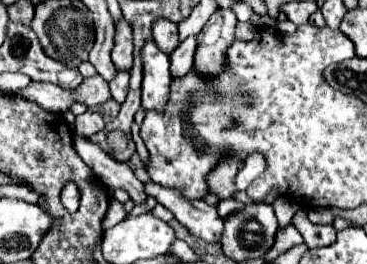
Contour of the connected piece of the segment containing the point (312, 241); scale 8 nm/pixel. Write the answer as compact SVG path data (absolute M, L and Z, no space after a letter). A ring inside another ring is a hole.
M298 208L292 224L304 236L304 242L306 242L308 248L322 248L322 246L334 244L334 228L330 224L312 224L306 218L304 208Z

